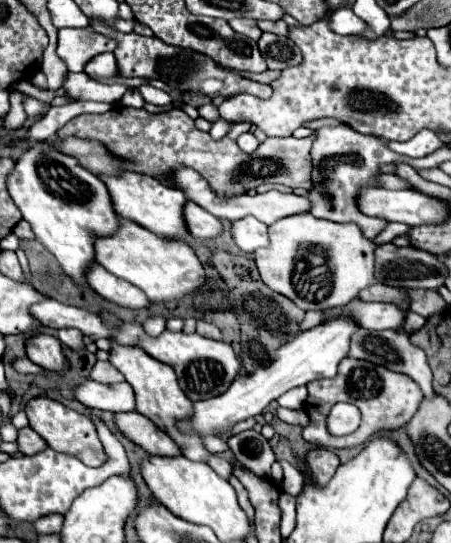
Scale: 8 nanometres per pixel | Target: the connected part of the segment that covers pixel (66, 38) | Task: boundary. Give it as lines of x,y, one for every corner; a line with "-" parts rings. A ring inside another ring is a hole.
91,26
59,30
57,56
65,62
69,72
81,72
87,60
91,60
101,52
113,52
113,50
115,40
95,32

